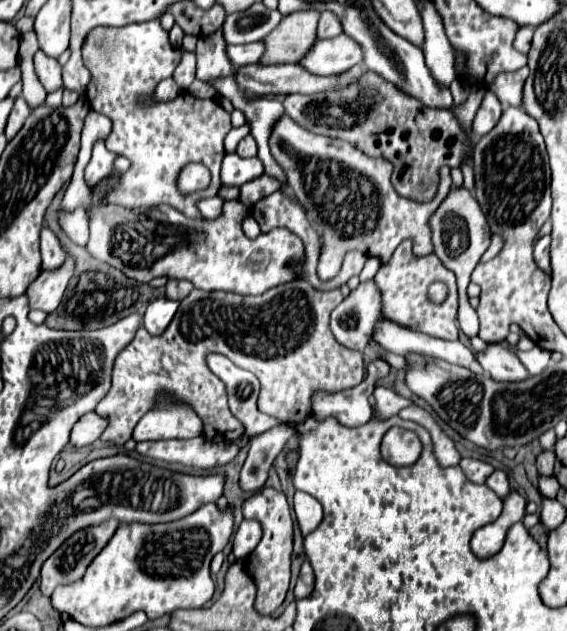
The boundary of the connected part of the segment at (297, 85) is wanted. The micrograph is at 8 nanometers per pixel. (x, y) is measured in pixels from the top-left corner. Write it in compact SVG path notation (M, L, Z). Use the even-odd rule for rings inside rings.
M246 65L242 69L236 71L236 83L240 89L248 91L250 95L290 95L290 93L300 93L300 95L312 95L312 93L320 93L320 91L334 91L334 89L344 89L350 83L358 81L362 77L364 69L360 69L360 65L354 65L352 69L340 73L340 75L330 75L330 77L320 77L320 75L312 75L306 73L306 69L302 69L300 65Z

